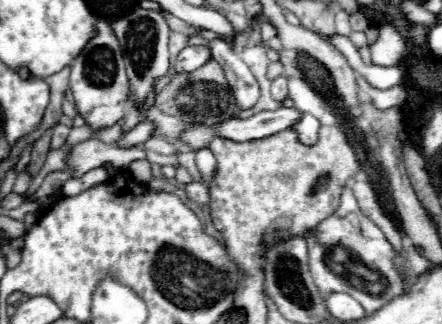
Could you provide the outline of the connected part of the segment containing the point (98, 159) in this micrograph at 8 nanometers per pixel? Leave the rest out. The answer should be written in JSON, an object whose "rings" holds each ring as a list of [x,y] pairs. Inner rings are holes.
{"rings":[[[86,140],[70,152],[66,168],[74,170],[74,176],[82,176],[92,168],[102,166],[104,162],[112,162],[116,172],[126,172],[130,162],[144,158],[146,158],[146,150],[142,150],[140,146],[120,148],[116,144],[110,146],[102,144],[100,140]]]}

